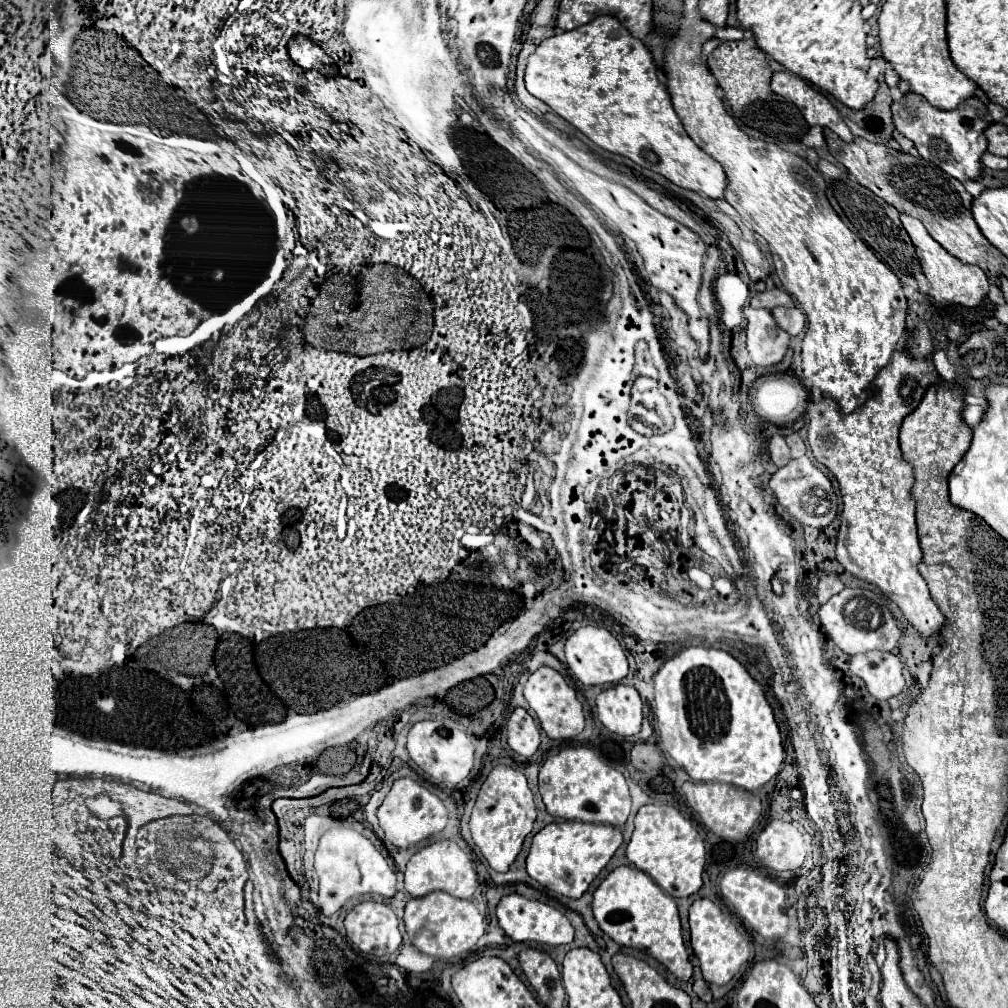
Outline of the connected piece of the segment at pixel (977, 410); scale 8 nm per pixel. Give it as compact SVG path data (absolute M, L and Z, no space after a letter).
M969 405L965 411L963 411L963 421L969 425L969 427L975 427L983 421L983 415L985 415L985 407L981 405Z

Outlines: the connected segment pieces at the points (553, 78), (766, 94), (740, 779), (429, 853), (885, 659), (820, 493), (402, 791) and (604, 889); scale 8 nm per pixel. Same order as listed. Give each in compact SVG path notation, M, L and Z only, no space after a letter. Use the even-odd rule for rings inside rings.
M599 15L575 31L565 31L545 39L527 59L525 87L533 97L545 101L557 115L585 133L595 145L629 157L637 165L661 173L683 189L691 189L711 199L723 199L725 171L685 133L665 85L657 79L657 69L649 49L641 39L635 39L617 17Z
M721 41L717 49L707 59L709 71L717 79L719 87L725 93L727 103L733 109L735 119L739 119L743 125L761 131L765 137L779 141L779 143L789 143L789 141L801 141L803 135L809 131L809 125L801 111L793 105L787 103L783 97L775 95L769 87L773 69L767 63L767 53L763 53L753 41Z
M689 647L669 659L653 683L661 743L693 781L721 781L755 791L781 771L785 749L773 709L761 685L727 651Z
M437 841L421 851L417 851L405 869L405 891L411 897L425 897L433 891L445 891L457 899L471 899L477 891L477 869L475 861L467 857L467 853L455 841Z
M873 651L851 657L851 671L861 677L875 699L891 699L905 689L903 663L897 655Z
M801 457L801 459L791 459L785 467L779 467L771 481L769 487L773 489L773 493L777 495L779 503L803 525L811 525L811 527L827 527L835 515L837 515L837 507L839 507L839 499L831 487L829 477L815 465L809 461L809 457Z
M403 777L393 783L391 791L383 799L381 807L377 809L377 819L387 841L399 849L407 849L409 845L415 845L435 833L441 833L447 825L447 809L437 795L433 795L413 779Z
M635 867L613 869L593 893L593 915L601 931L607 933L617 945L645 951L647 955L663 963L677 979L691 979L693 967L683 945L675 899L663 893L663 889L659 889L647 873Z

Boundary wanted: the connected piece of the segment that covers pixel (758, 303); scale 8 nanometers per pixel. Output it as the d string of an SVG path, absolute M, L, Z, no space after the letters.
M773 287L773 289L767 289L767 291L755 293L751 297L751 307L755 307L755 309L759 309L759 307L773 309L773 307L779 307L779 305L785 305L785 307L795 305L793 303L793 297L787 291L779 289L779 287Z

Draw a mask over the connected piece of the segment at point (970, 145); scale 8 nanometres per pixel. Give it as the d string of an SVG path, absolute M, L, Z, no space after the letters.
M915 93L903 95L901 101L891 105L893 109L893 123L901 135L911 139L915 143L915 149L919 155L937 167L941 167L951 177L965 181L975 181L981 177L983 163L981 157L987 151L987 139L983 135L983 129L993 123L993 117L989 115L985 103L981 103L977 97L971 97L959 105L959 109L953 111L939 111L933 105L927 105L923 97Z

